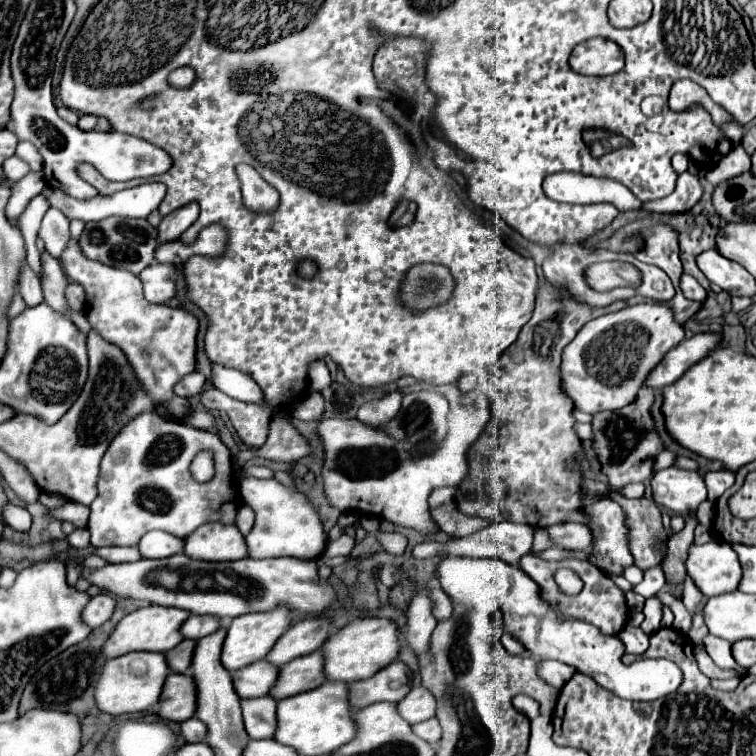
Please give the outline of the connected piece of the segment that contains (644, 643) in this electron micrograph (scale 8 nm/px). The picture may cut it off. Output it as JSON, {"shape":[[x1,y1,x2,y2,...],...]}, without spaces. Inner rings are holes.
{"shape":[[626,625,622,629,622,633,618,633,620,639,624,639,624,645,626,645,626,651,628,653,634,653,634,655,644,655,646,649,648,649,648,635,642,633,638,627,632,627,632,625]]}

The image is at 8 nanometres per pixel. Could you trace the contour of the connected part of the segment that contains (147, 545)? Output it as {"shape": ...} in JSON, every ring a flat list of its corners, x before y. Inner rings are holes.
{"shape":[[150,531,140,539,138,549,146,559,162,559,182,551,182,539,164,531]]}

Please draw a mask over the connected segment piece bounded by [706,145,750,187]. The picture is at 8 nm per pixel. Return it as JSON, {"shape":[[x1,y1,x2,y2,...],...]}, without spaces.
{"shape":[[734,145,730,155,723,157,713,170,709,170,706,179,714,187,750,169,750,155,744,151,742,145]]}

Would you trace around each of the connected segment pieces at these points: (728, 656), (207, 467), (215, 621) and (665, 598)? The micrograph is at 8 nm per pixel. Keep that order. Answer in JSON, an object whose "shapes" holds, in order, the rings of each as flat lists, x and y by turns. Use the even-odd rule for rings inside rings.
{"shapes":[[[708,633,708,635,704,637,704,647,706,647,708,655,712,657,712,661,714,661,720,669,732,669,732,671,736,671,736,673,740,673,740,675,746,673,746,669,740,667,740,665,734,661,734,657,732,657,732,643,726,643,724,639,718,639,718,637,714,637,714,635]],[[210,451,199,452,192,465,190,465,190,473,196,481,200,483,208,483,212,477,215,475,213,455]],[[192,615,184,625,182,625,182,635,188,639,202,639,222,627,220,619,214,615]],[[662,589,662,591,658,593,658,597,662,599,662,603,664,603,664,605,668,605,668,607,671,608,674,614,672,626,676,630,687,634,691,627,692,617,686,607,684,607,682,601,672,597,672,595,670,595,666,589]]]}

